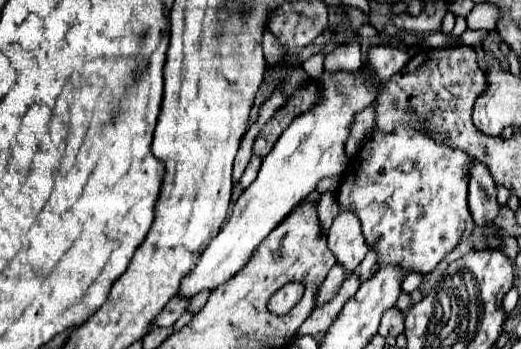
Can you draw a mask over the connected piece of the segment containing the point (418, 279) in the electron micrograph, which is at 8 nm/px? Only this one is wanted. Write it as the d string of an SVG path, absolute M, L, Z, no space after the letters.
M410 272L410 274L404 278L404 282L402 282L402 290L404 290L404 292L414 292L416 288L420 288L420 284L424 282L424 278L426 278L426 274Z

